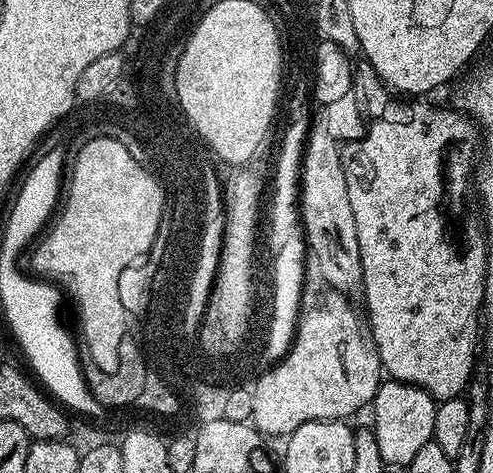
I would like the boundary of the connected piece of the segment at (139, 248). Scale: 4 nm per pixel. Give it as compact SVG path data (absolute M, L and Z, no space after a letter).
M97 137L93 138L91 142L82 142L79 147L79 154L77 154L76 157L74 154L73 157L73 175L67 186L65 211L61 217L57 219L59 229L55 229L55 233L51 233L51 241L47 241L47 245L43 245L43 249L39 249L39 254L38 257L35 257L35 262L38 264L39 270L42 270L43 273L51 273L52 277L59 277L59 281L63 281L63 285L68 285L68 288L71 288L72 292L77 294L78 301L83 308L83 324L87 331L87 340L90 341L90 351L94 353L95 360L98 361L99 365L103 366L103 369L115 370L117 364L120 362L119 346L121 344L121 337L125 335L129 326L125 307L121 305L120 296L118 295L118 279L121 276L121 271L130 265L136 264L140 259L146 258L150 252L155 236L157 235L158 225L162 219L165 190L160 184L160 180L156 174L146 170L145 167L141 167L117 139Z

